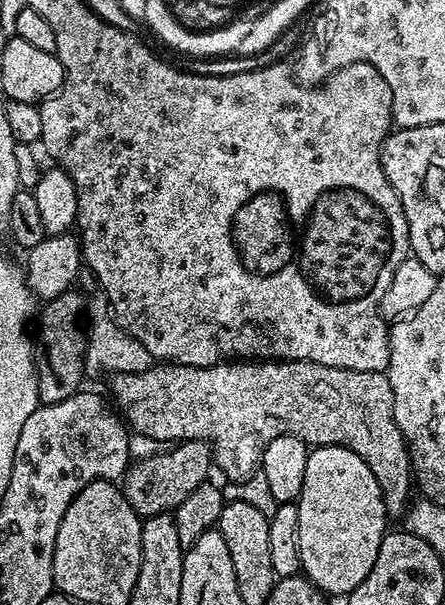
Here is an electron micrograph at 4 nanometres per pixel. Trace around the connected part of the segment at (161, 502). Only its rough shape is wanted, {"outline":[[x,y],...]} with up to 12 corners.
{"outline":[[183,442],[132,461],[121,489],[140,519],[174,512],[213,470]]}

